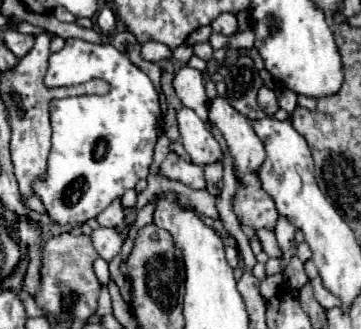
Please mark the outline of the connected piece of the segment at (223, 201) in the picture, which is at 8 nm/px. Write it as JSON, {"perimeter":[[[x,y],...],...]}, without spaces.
{"perimeter":[[[212,124],[212,134],[218,138],[218,142],[221,148],[224,150],[224,187],[220,196],[217,198],[217,210],[220,214],[220,219],[222,222],[224,222],[224,226],[226,226],[226,230],[230,232],[230,236],[232,236],[232,238],[236,238],[236,242],[238,242],[240,250],[242,250],[244,264],[246,264],[248,268],[252,268],[252,266],[256,264],[256,258],[254,258],[254,254],[252,254],[252,250],[250,250],[248,236],[242,232],[242,228],[240,228],[240,222],[238,222],[238,218],[236,218],[236,214],[234,214],[233,197],[237,191],[237,183],[233,172],[232,157],[228,151],[226,141],[224,138],[222,138],[222,134],[218,134],[218,130],[214,128],[214,124]]]}

